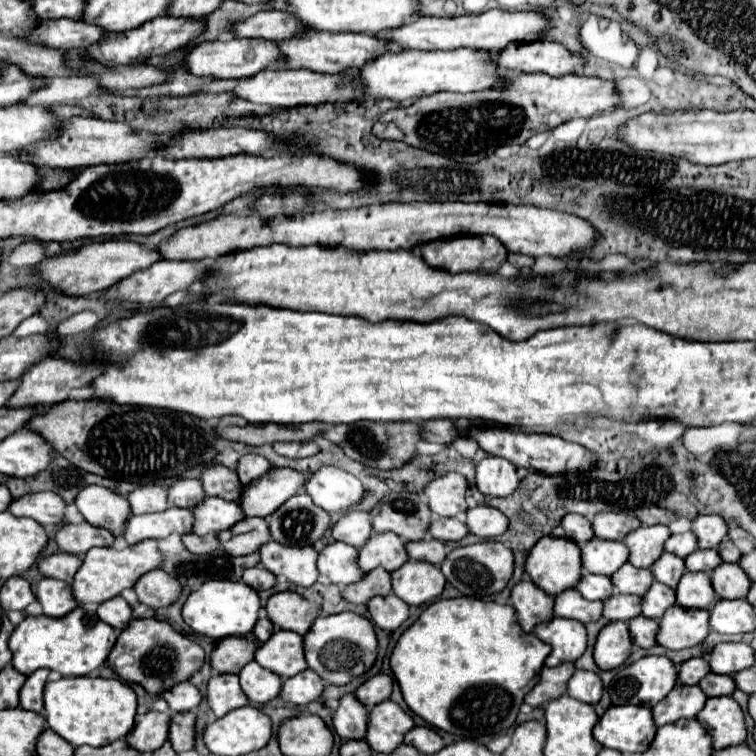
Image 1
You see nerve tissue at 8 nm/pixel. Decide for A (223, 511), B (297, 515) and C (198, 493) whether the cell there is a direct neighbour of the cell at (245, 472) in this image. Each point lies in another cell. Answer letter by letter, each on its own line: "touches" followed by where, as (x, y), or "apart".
A: apart
B: apart
C: apart

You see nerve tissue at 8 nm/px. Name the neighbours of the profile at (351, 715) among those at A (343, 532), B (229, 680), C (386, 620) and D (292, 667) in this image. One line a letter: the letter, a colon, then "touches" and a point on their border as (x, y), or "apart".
A: apart
B: apart
C: apart
D: apart

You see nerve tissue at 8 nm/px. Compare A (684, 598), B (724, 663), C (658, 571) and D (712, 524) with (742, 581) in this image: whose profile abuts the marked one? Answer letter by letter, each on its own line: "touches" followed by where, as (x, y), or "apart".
A: touches (712, 586)
B: apart
C: apart
D: apart

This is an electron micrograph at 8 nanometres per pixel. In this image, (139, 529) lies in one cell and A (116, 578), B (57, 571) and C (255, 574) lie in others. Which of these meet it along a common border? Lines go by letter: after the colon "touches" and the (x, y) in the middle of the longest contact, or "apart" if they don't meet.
A: touches (143, 541)
B: apart
C: apart

